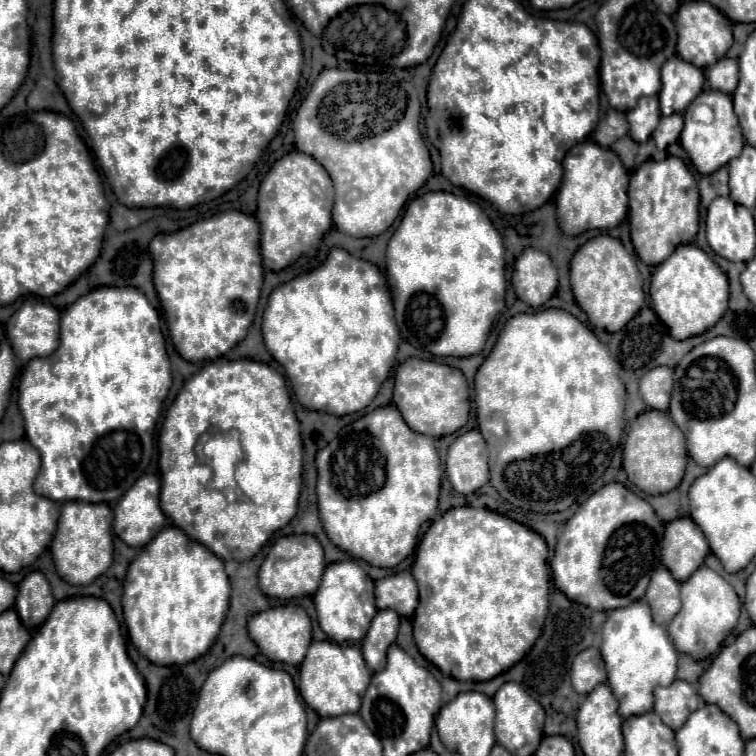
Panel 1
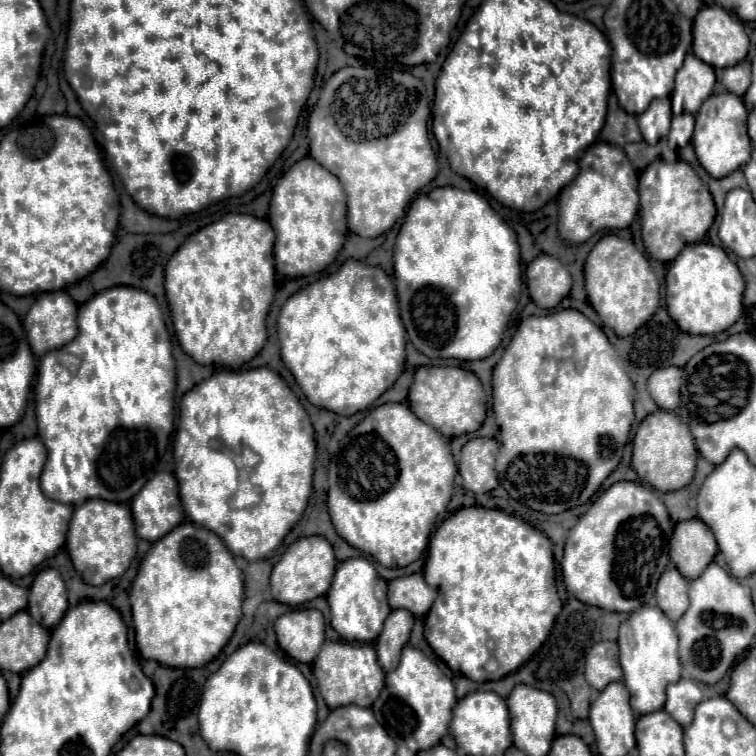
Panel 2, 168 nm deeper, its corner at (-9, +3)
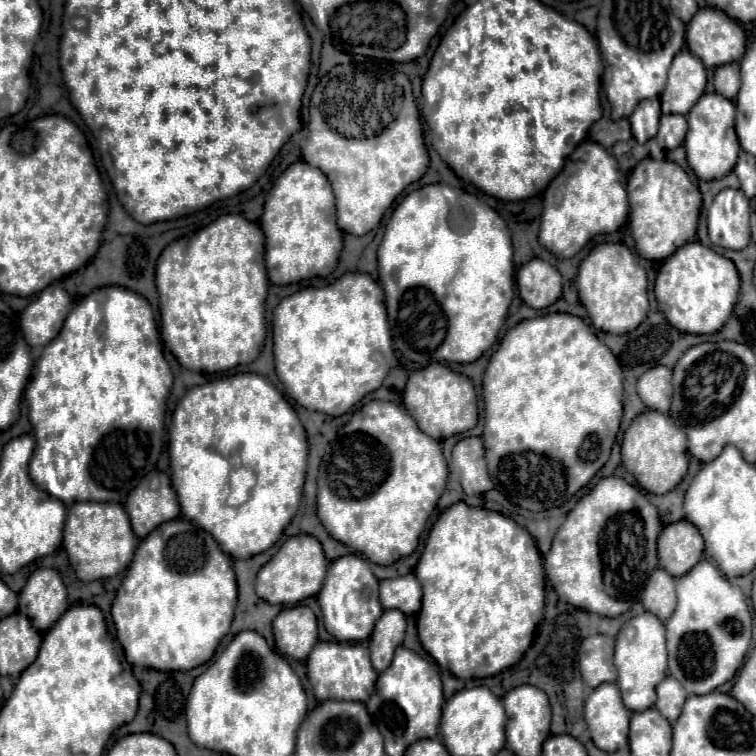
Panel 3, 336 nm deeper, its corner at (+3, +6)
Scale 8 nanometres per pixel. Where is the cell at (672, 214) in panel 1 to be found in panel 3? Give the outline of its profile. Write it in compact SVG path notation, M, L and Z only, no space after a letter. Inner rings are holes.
M644 158L642 162L638 162L638 166L632 170L632 174L628 178L628 198L630 198L630 228L632 228L634 242L636 242L636 252L642 258L664 260L676 248L694 240L698 216L700 216L700 208L702 208L702 194L700 194L698 186L690 182L688 174L676 162L654 160L654 158Z

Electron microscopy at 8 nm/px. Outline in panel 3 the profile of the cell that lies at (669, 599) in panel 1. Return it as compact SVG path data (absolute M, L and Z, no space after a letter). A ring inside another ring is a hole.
M656 568L652 572L644 594L642 594L642 604L648 612L658 616L662 622L666 622L674 608L676 608L676 592L674 592L674 578L664 572L664 568Z

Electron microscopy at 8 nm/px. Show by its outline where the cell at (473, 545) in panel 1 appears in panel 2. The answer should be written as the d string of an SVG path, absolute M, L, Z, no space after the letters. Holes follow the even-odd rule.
M462 507L452 513L430 539L424 579L436 589L424 635L434 653L446 661L454 673L472 681L496 681L522 667L542 647L562 609L562 601L556 593L550 539L542 531L500 509Z

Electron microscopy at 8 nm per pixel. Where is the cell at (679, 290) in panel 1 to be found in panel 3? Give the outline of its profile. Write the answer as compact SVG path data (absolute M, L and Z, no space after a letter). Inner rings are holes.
M688 242L664 260L654 292L660 312L672 326L688 334L714 334L718 332L734 310L738 300L740 278L736 266L700 242Z

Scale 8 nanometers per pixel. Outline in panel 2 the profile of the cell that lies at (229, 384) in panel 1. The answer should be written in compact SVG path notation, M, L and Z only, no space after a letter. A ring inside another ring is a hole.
M268 367L218 371L180 401L174 461L184 511L196 525L220 535L232 555L256 561L280 547L308 505L314 459L316 441L308 413L282 377ZM206 432L218 433L212 439ZM256 485L262 489L262 503Z

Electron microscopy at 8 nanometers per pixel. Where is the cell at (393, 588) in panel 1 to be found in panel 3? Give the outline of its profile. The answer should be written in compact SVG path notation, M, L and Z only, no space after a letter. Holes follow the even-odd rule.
M414 574L390 578L380 582L380 604L388 608L396 608L404 614L416 614L422 604L422 588Z

